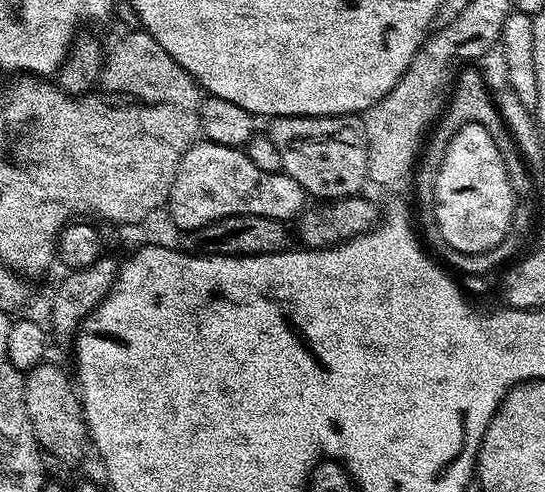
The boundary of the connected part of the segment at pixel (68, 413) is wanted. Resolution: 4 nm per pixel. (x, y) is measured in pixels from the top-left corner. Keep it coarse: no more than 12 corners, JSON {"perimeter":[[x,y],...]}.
{"perimeter":[[44,361],[23,380],[40,448],[62,465],[89,451],[76,384]]}

